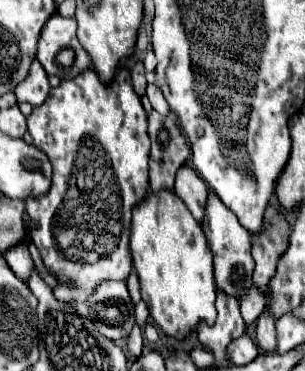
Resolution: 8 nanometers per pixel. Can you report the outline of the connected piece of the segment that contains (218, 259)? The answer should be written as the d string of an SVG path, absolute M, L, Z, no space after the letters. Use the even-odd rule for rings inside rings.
M210 192L210 198L208 198L208 208L206 208L206 216L202 222L202 230L206 234L210 250L214 254L216 288L220 292L240 300L252 288L254 260L250 256L250 242L252 242L250 232L236 220L236 216L232 212L228 212L228 208L218 200L218 196L214 192Z

